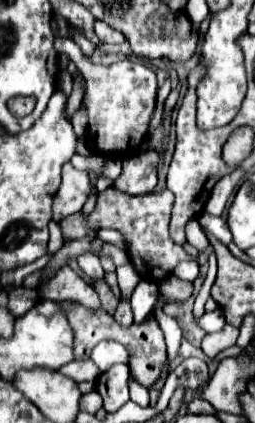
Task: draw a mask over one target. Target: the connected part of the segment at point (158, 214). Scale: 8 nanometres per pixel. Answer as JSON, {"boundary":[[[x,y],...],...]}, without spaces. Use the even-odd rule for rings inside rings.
{"boundary":[[[109,187],[97,195],[95,209],[89,215],[83,215],[79,211],[75,215],[61,219],[59,225],[61,225],[63,239],[79,239],[79,237],[85,237],[89,231],[101,231],[101,229],[119,231],[125,239],[127,253],[129,253],[131,263],[137,269],[137,273],[145,281],[159,283],[173,273],[173,269],[177,267],[179,261],[197,261],[197,257],[185,253],[185,249],[181,245],[177,245],[169,235],[171,205],[173,205],[173,193],[169,189],[161,191],[161,193],[133,197],[133,195],[125,195],[123,191],[119,191],[115,187]],[[153,269],[161,269],[165,273],[159,273],[159,279],[155,279],[153,275],[157,275],[157,273],[153,273]]]}

